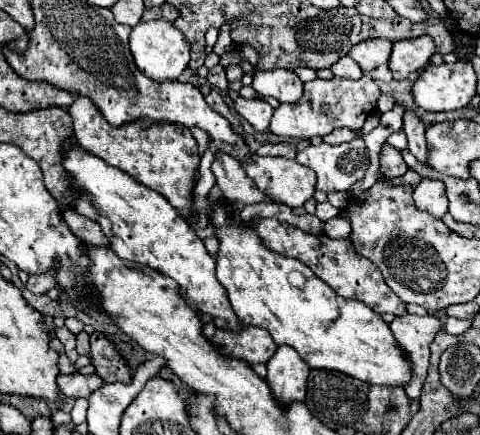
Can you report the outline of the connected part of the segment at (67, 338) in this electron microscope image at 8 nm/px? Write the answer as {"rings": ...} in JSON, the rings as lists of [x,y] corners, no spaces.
{"rings":[[[66,326],[62,328],[56,328],[56,338],[64,344],[64,350],[66,350],[66,356],[70,358],[70,362],[74,364],[78,354],[76,354],[76,334],[72,334]]]}

